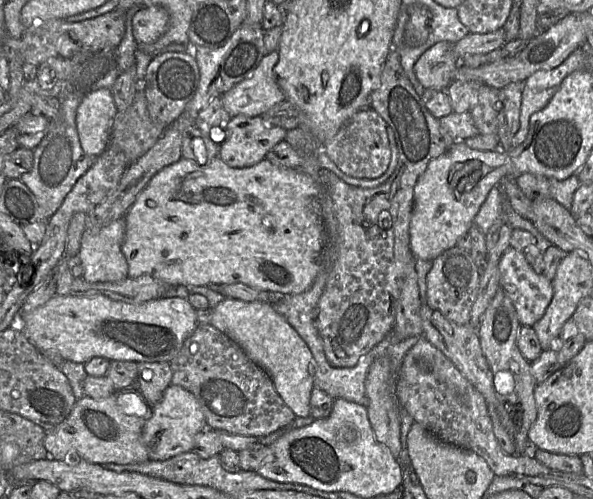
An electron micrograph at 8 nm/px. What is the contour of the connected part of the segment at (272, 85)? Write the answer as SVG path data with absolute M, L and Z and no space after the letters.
M278 50L267 52L249 77L221 95L223 107L231 117L261 116L285 100L274 74L278 59Z

